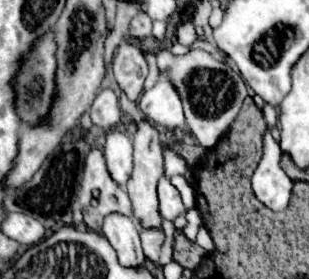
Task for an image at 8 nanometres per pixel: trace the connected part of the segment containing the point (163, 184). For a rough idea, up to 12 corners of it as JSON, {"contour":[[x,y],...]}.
{"contour":[[167,177],[159,179],[159,211],[173,221],[185,213],[181,195]]}

